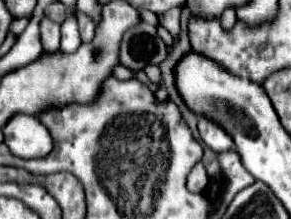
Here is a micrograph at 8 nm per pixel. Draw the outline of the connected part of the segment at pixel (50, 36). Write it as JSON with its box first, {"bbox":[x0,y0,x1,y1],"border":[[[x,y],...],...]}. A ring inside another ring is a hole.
{"bbox":[40,17,60,51],"border":[[[44,17],[40,22],[40,33],[43,51],[56,51],[60,47],[60,25]]]}

